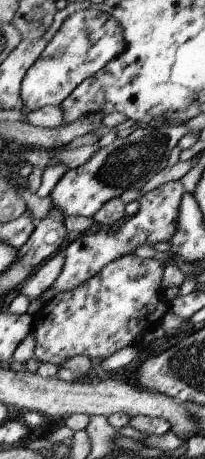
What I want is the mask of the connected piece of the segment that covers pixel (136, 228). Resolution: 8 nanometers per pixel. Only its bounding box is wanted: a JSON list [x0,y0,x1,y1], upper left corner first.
[51,181,183,293]

